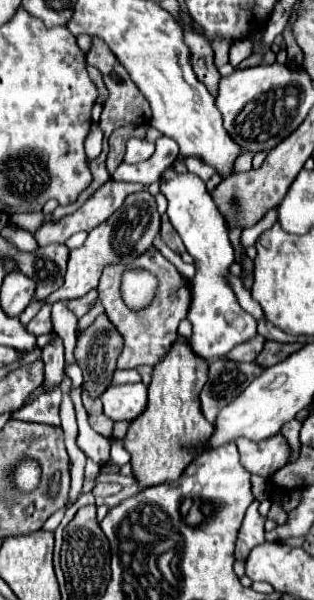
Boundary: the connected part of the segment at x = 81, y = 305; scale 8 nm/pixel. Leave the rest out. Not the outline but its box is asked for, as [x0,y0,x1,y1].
[66,289,98,319]

